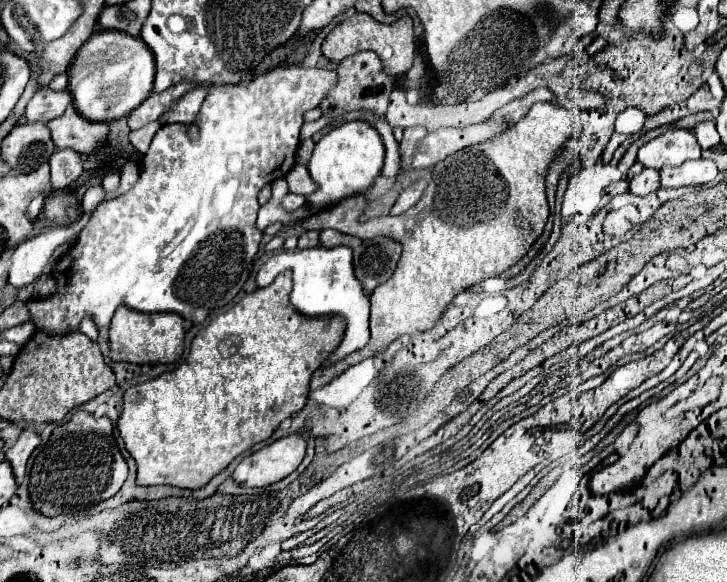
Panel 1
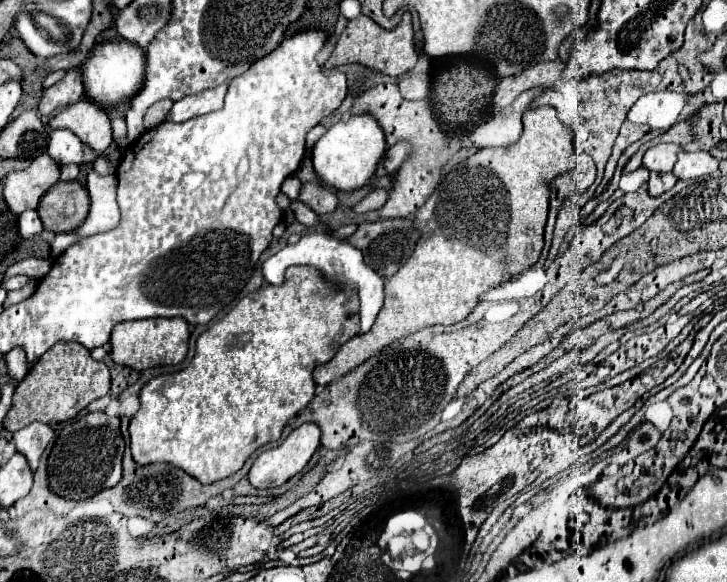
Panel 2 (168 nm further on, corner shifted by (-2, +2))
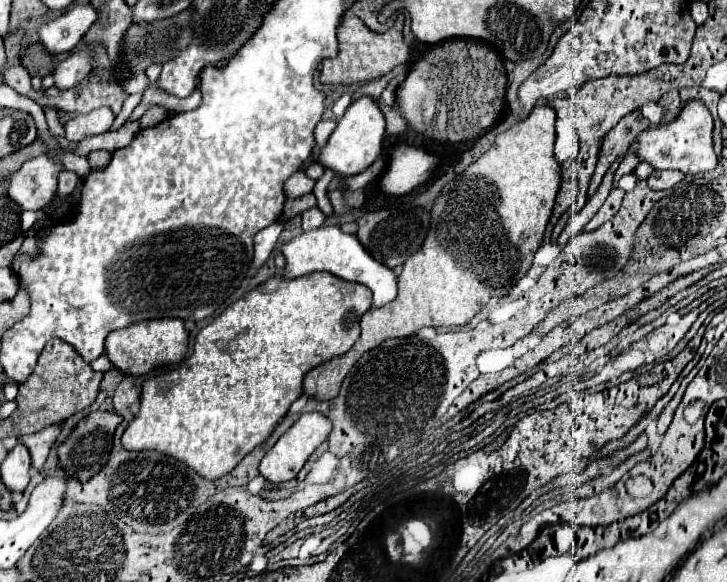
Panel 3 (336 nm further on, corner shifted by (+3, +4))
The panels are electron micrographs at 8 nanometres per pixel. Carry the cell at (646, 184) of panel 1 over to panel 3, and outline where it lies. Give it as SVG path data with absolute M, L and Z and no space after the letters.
M655 170L647 178L647 184L653 190L665 190L665 188L673 188L681 178L683 178L683 174L675 172L675 170Z

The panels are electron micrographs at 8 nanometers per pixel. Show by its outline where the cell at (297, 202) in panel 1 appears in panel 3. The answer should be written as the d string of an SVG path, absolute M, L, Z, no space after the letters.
M319 226L319 228L303 230L299 236L289 240L287 244L283 244L281 252L285 256L285 268L281 270L283 278L297 278L303 274L311 274L315 270L325 270L343 280L365 284L373 292L373 304L371 304L373 308L381 308L397 296L397 278L395 278L393 270L389 270L381 262L373 260L365 252L365 248L357 240L357 236L341 232L339 226Z

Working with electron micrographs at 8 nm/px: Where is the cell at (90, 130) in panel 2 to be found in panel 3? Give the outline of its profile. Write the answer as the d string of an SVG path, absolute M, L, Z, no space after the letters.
M95 108L87 114L75 114L65 122L65 138L71 142L81 142L87 136L109 132L115 114L109 108Z

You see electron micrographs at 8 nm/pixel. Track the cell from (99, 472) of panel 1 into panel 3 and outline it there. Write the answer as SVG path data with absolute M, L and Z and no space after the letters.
M97 410L97 412L91 412L87 418L83 418L73 428L73 432L67 436L67 440L57 446L59 466L63 468L67 478L75 478L75 480L81 480L81 482L91 480L97 474L97 470L107 464L111 444L113 444L113 432L115 432L115 428L119 426L121 420L123 418L119 414L115 414L115 412Z

